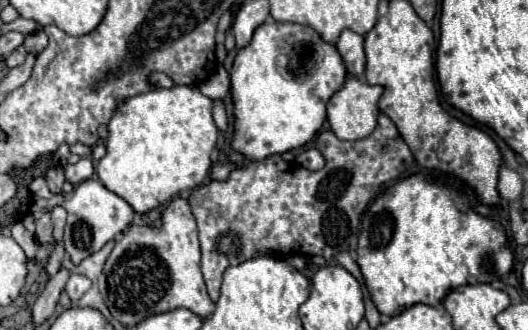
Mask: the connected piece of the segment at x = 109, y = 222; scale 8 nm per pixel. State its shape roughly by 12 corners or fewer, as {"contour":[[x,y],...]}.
{"contour":[[96,179],[64,201],[64,249],[74,265],[134,219]]}

